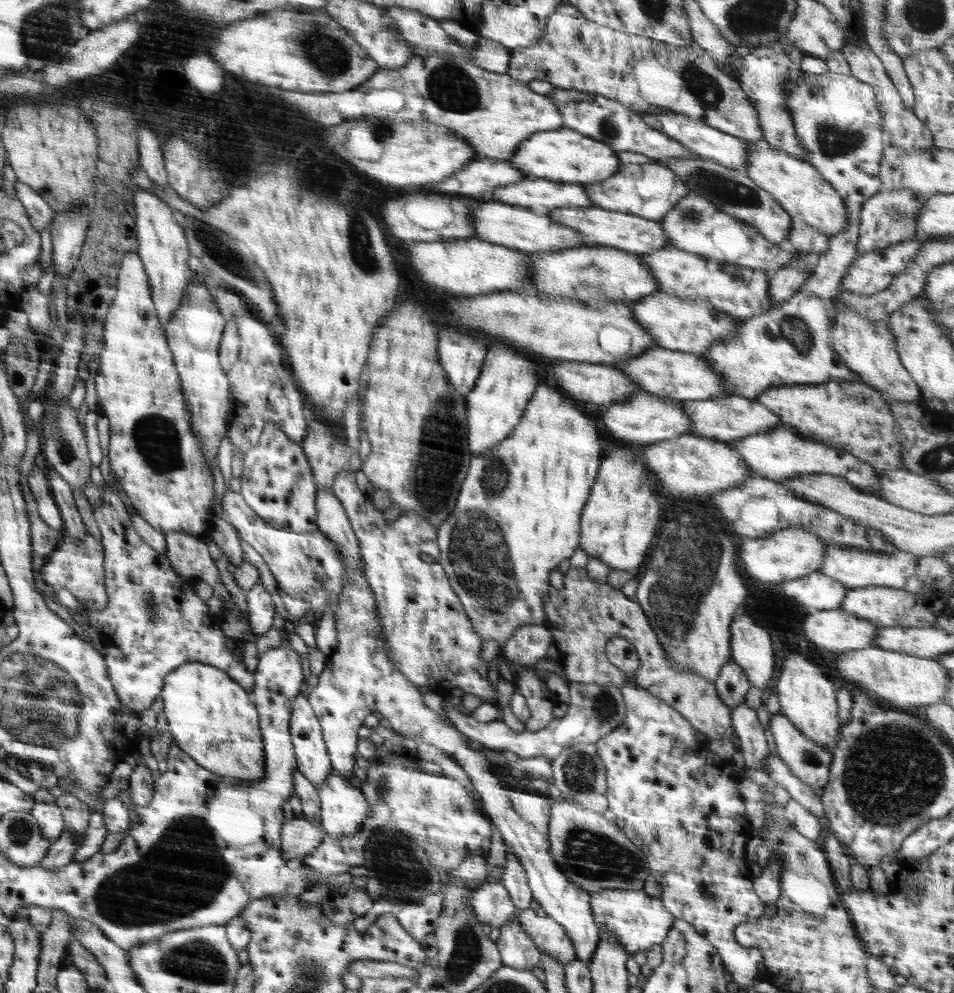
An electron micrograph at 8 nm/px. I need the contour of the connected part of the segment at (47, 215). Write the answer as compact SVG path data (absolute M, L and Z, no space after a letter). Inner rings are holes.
M18 179L14 184L14 190L16 190L16 196L19 201L27 209L35 230L41 232L45 227L51 226L55 212L48 207L40 194Z

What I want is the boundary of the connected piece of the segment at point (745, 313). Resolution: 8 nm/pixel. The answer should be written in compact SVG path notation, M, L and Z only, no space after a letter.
M675 247L640 255L640 258L657 279L658 290L665 294L691 300L705 300L717 310L740 320L765 314L773 308L768 291L771 279L760 270L750 270L725 261L704 258Z

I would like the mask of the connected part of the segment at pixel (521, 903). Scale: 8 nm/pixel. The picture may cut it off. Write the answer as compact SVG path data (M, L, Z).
M506 848L506 865L501 883L508 891L516 910L526 910L526 908L531 906L533 900L528 881L526 880L526 871L522 868L521 862L515 856L513 850Z

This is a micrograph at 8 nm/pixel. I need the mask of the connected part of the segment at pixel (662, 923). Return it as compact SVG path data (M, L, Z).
M604 889L590 895L592 915L598 930L602 927L616 933L620 945L630 956L637 951L648 952L652 944L662 944L672 926L673 916L666 910L660 897L649 896L644 890Z

